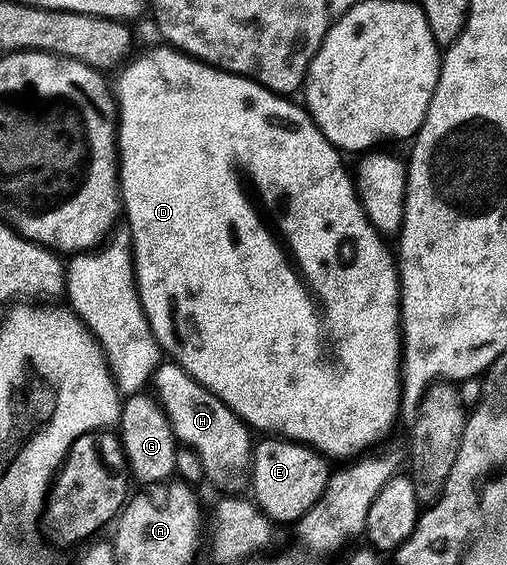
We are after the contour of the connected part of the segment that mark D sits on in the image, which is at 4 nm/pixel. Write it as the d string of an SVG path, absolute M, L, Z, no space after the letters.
M160 43L157 49L144 53L141 57L133 56L115 74L114 105L118 110L118 128L116 130L116 148L118 150L118 188L120 190L120 204L123 216L128 216L127 232L132 239L132 268L136 276L136 294L144 308L146 319L156 336L156 342L161 350L168 353L173 362L181 365L195 381L199 381L205 389L216 394L241 421L247 423L253 430L264 429L265 434L279 435L290 441L299 441L302 445L310 445L317 453L324 454L325 458L348 457L355 459L365 451L371 450L380 437L384 437L392 429L396 421L396 412L402 409L402 391L399 380L399 365L402 360L402 338L400 335L400 275L396 267L396 258L393 250L384 246L381 234L372 226L357 196L357 189L350 173L344 170L345 158L341 150L331 145L322 135L319 127L312 122L307 108L303 104L295 105L292 99L279 93L271 93L266 87L248 77L239 77L236 73L225 73L222 69L215 69L212 65L205 65L203 61L188 56L186 53L173 49L167 44Z

